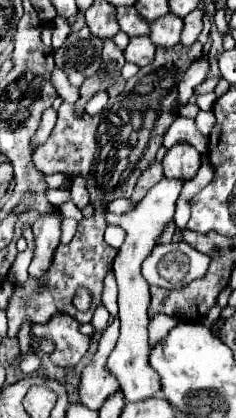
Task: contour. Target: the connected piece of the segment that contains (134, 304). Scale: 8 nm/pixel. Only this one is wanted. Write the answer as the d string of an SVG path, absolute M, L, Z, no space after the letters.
M164 177L158 181L146 197L132 209L122 215L108 213L108 224L118 225L126 231L126 241L120 247L120 253L114 261L114 275L116 275L116 285L118 285L118 307L120 307L120 337L106 361L106 369L118 377L122 393L126 401L142 401L152 397L158 387L158 375L154 375L150 363L148 363L148 353L150 353L150 343L148 343L148 305L150 305L150 285L140 273L140 265L150 255L150 251L158 245L158 235L164 231L166 223L174 217L174 203L182 191L184 181L182 179L168 179Z

